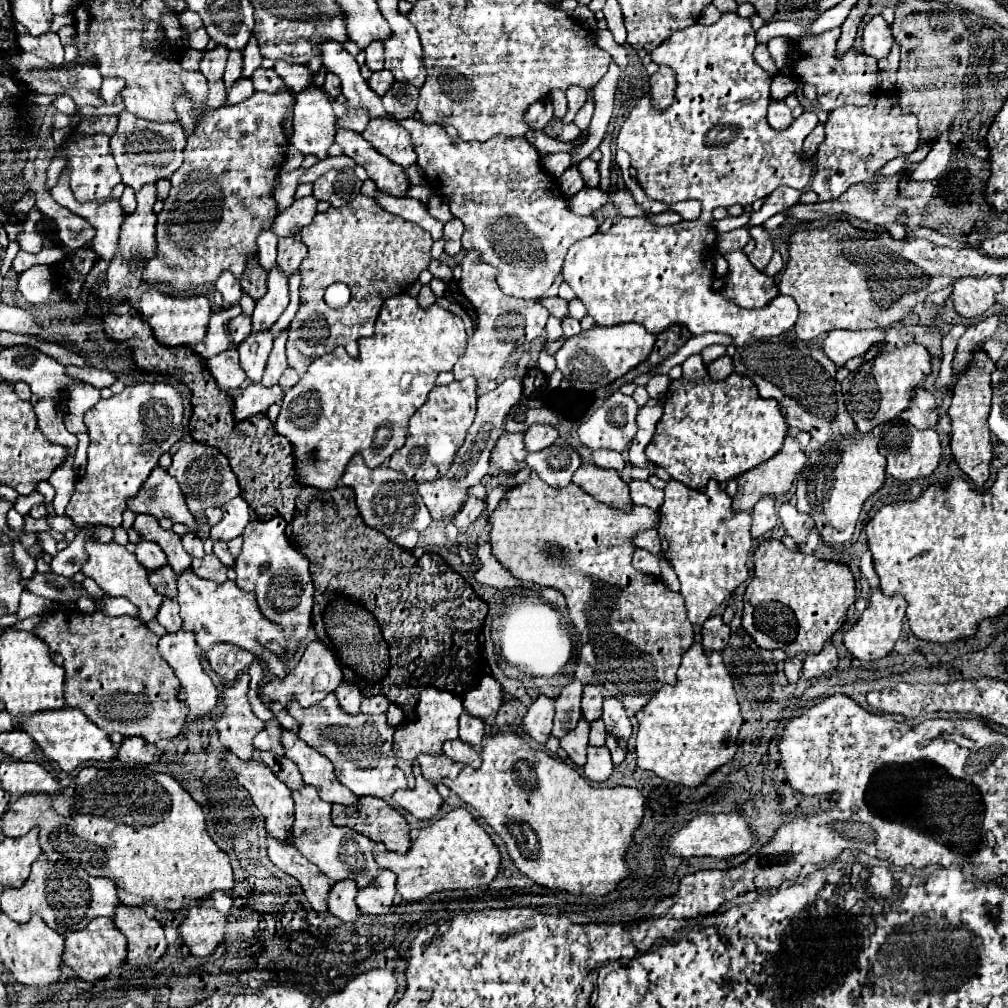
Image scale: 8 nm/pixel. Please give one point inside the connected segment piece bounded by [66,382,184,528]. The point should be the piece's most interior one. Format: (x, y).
(128, 432)

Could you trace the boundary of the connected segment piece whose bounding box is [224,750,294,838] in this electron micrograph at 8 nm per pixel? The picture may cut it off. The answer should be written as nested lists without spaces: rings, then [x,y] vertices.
[[[230,750],[224,754],[226,762],[230,764],[232,772],[236,774],[238,782],[250,792],[254,806],[262,812],[264,820],[266,820],[266,828],[270,834],[274,834],[276,838],[288,838],[290,830],[292,830],[292,820],[294,820],[294,802],[290,798],[290,788],[272,774],[272,770],[268,766],[264,766],[262,760],[240,760],[236,754],[232,754]]]

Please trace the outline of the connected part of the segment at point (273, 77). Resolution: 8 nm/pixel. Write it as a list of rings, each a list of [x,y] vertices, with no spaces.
[[[258,68],[252,74],[252,84],[256,90],[264,90],[264,92],[276,92],[276,90],[286,88],[282,78],[274,70],[268,70],[268,68]]]

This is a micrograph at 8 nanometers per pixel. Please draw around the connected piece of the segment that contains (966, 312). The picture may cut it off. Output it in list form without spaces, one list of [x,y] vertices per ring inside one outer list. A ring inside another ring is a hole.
[[[960,278],[952,284],[952,302],[958,314],[964,318],[982,316],[994,302],[996,294],[1002,290],[1000,278]]]

